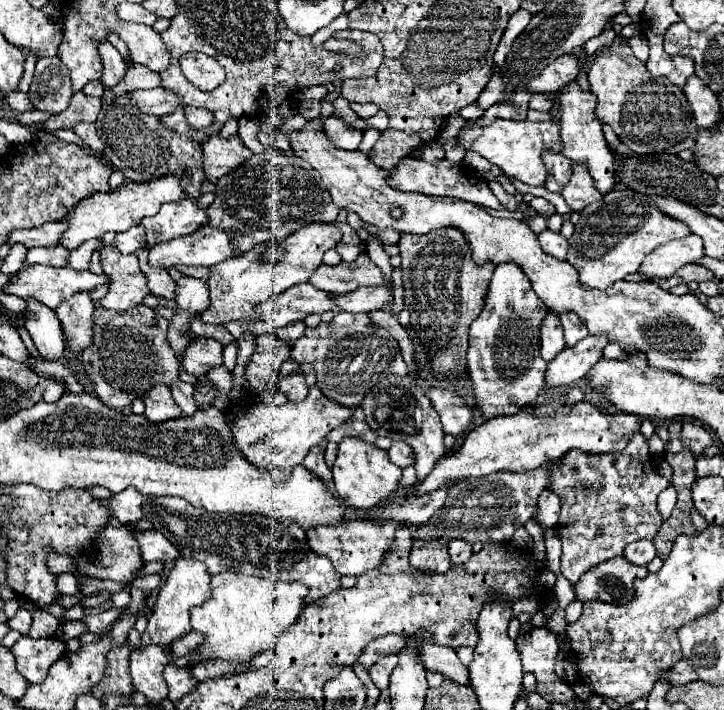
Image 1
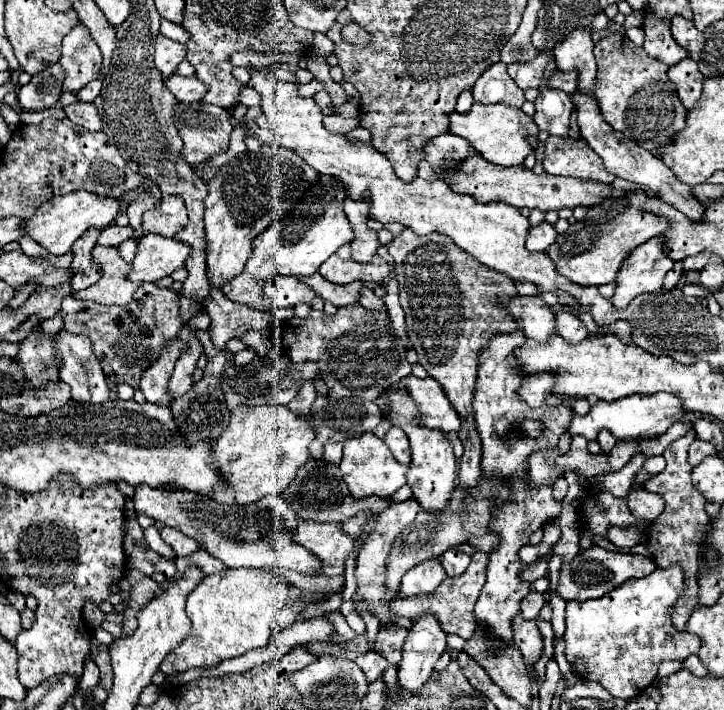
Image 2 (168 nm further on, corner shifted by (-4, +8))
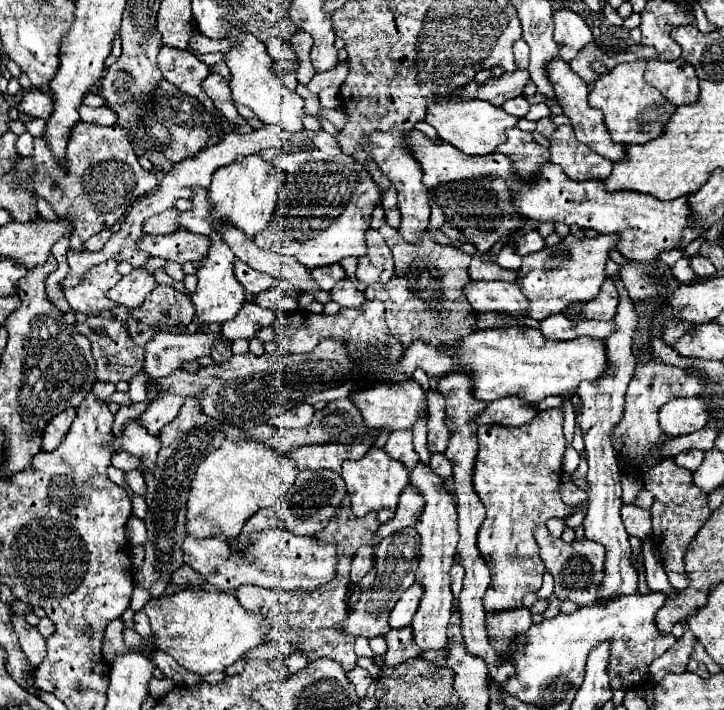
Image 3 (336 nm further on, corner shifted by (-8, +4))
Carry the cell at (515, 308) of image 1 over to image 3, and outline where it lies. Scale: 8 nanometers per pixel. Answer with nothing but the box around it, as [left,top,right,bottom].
[473,408,587,613]

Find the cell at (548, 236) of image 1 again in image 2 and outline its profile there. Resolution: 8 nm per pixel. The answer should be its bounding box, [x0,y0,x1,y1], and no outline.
[525,223,557,251]

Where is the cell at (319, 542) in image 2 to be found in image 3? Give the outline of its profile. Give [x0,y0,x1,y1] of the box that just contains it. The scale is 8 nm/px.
[183,529,337,591]

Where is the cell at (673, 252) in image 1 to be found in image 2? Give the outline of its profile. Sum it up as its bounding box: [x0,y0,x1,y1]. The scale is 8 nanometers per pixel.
[611,237,673,309]

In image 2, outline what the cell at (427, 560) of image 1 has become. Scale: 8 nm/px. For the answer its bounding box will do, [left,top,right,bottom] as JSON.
[399,559,447,597]

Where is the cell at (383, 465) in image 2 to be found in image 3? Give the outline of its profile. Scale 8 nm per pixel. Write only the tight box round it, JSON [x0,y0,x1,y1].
[341,447,409,517]

